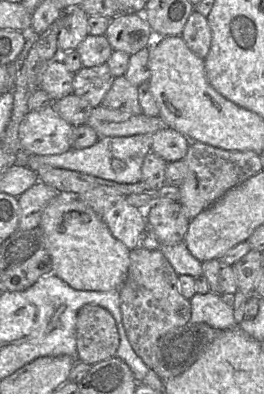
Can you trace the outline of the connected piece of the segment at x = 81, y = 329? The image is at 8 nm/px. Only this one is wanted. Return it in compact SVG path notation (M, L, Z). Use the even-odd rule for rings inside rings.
M86 304L76 316L77 360L95 365L116 356L120 339L111 313L99 306Z

